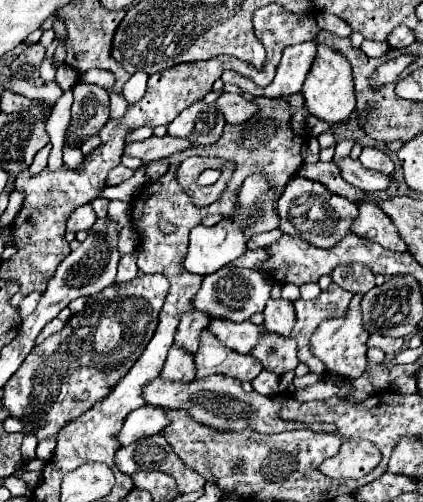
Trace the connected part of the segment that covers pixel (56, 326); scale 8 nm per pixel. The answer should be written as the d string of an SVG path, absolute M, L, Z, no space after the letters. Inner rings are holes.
M55 318L55 320L51 320L41 332L39 332L39 336L37 336L37 342L43 342L47 336L51 336L51 334L55 334L55 332L59 332L59 330L63 330L63 322L59 320L59 318Z

